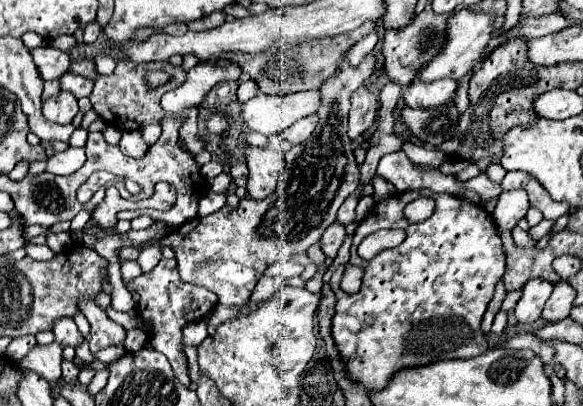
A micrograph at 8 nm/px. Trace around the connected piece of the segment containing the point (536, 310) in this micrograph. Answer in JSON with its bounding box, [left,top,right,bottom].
[515,278,553,324]

